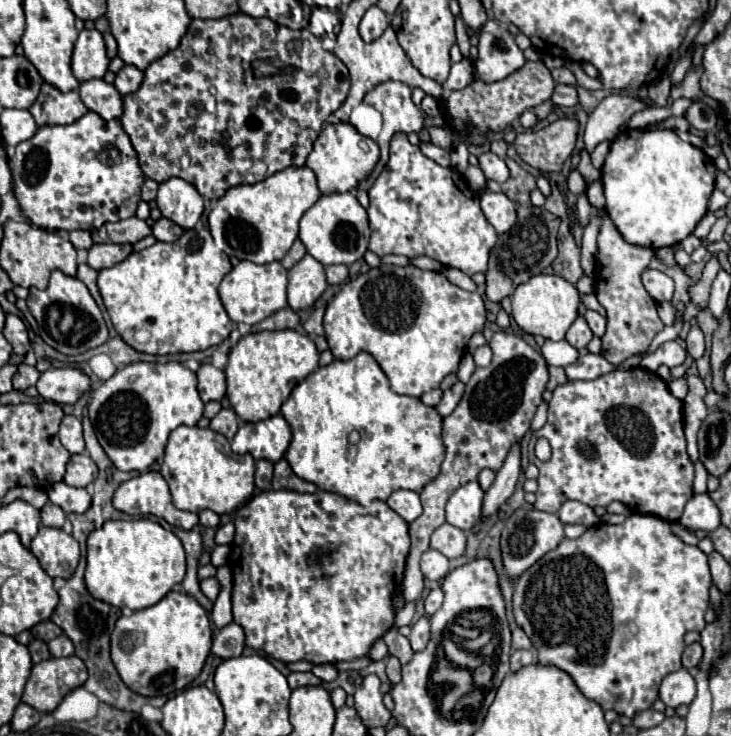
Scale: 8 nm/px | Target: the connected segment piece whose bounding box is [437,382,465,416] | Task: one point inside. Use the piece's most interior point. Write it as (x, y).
(451, 398)

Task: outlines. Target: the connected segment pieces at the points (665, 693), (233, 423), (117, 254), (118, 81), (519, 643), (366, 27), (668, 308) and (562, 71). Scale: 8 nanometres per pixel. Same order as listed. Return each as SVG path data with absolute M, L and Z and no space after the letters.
M681 668L679 672L671 672L663 678L659 686L659 700L665 706L677 708L681 704L691 704L693 698L695 698L695 680L685 668Z
M223 408L213 420L211 420L211 430L223 434L227 440L231 440L235 434L237 434L237 428L239 428L239 418L237 414L231 410L231 408Z
M93 244L89 248L87 264L95 270L103 270L123 262L129 254L131 254L129 244Z
M123 66L117 74L115 74L115 88L121 92L121 94L131 94L139 88L143 80L143 72L137 70L135 66Z
M521 628L513 630L513 648L525 648L525 650L533 650L531 640L527 638L527 634Z
M371 6L365 12L365 16L363 16L361 24L359 24L359 32L361 32L361 36L365 40L375 40L375 38L379 38L385 32L387 26L389 26L389 20L387 20L385 12L379 10L377 6Z
M671 302L659 304L659 318L663 320L665 326L673 326L673 322L675 322L675 308L673 308Z
M565 66L553 68L551 74L553 74L553 80L557 84L571 84L571 86L575 86L575 76L573 76L573 72L569 68L565 68Z

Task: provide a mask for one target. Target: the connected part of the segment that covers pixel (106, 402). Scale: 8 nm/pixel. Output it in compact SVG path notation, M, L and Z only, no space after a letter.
M179 362L127 364L115 376L101 382L89 402L89 420L95 436L115 468L123 472L147 470L163 456L169 432L181 424L195 426L201 416L203 402L197 392L195 372Z

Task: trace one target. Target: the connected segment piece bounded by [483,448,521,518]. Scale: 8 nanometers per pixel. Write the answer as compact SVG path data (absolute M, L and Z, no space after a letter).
M515 448L515 452L511 452L511 456L507 456L503 468L497 472L493 486L487 490L487 496L483 500L485 518L491 516L493 512L497 512L501 508L501 504L513 494L519 472L521 472L521 456L519 456L519 448Z

